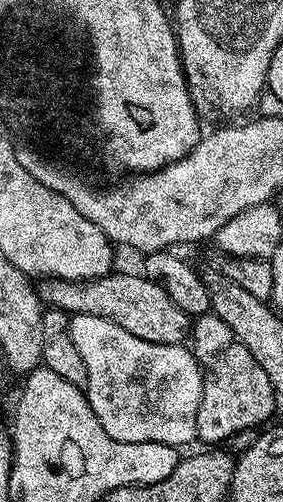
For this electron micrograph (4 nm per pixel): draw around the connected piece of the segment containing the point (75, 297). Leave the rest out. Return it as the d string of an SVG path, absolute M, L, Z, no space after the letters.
M110 272L102 278L93 278L90 282L67 282L57 279L46 279L39 286L41 301L46 307L63 310L72 316L103 316L103 320L111 320L111 324L119 324L119 328L127 328L131 336L139 336L139 340L147 340L151 344L182 345L191 334L191 318L159 288L150 278L137 274L117 274Z

